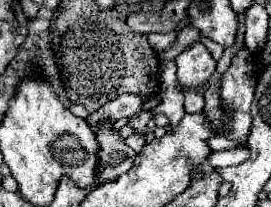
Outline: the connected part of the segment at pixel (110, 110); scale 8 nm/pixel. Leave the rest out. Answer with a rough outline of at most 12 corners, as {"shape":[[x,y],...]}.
{"shape":[[159,94],[144,99],[120,95],[88,115],[90,125],[100,119],[114,123],[151,110],[161,102]]}

